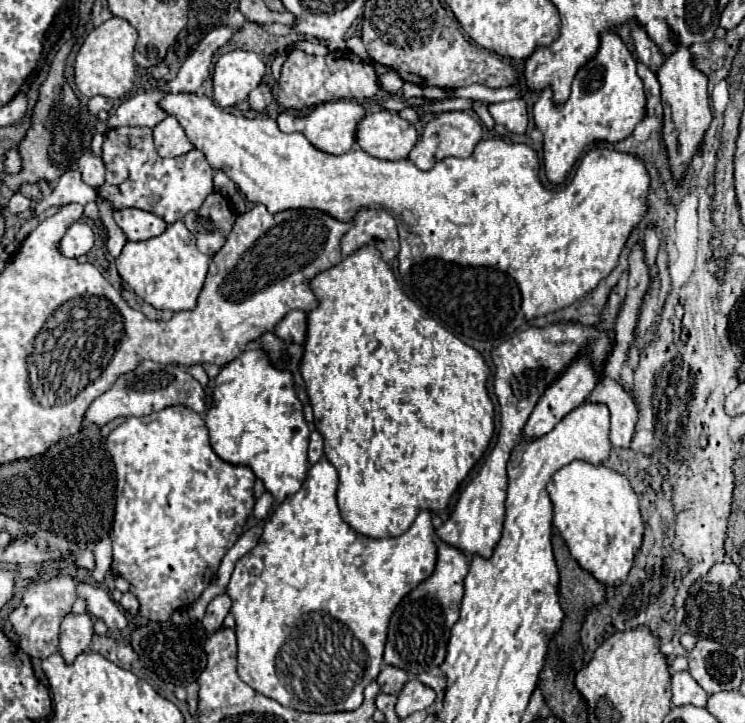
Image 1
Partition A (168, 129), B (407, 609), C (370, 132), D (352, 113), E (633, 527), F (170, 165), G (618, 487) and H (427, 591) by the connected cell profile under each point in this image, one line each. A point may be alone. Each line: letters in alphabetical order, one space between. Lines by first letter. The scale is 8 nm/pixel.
A
B H
C
D
E G
F

